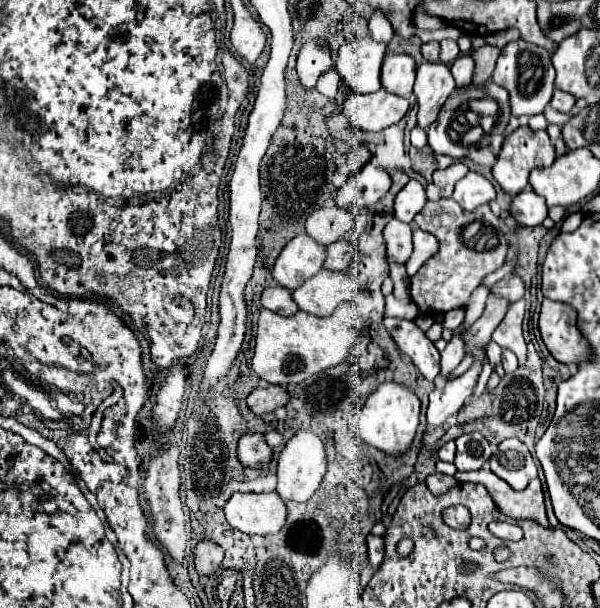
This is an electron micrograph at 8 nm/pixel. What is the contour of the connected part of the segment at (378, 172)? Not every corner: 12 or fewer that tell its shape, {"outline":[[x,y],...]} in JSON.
{"outline":[[369,160],[337,190],[341,208],[375,204],[391,188],[387,170]]}

